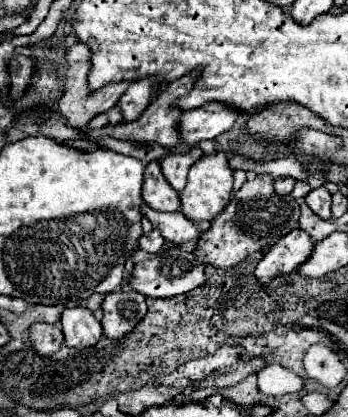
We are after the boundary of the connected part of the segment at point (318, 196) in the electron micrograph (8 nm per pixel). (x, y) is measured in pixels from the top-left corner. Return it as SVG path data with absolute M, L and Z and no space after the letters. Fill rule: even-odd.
M325 187L313 189L307 197L305 197L307 207L319 215L321 219L331 219L331 193Z

